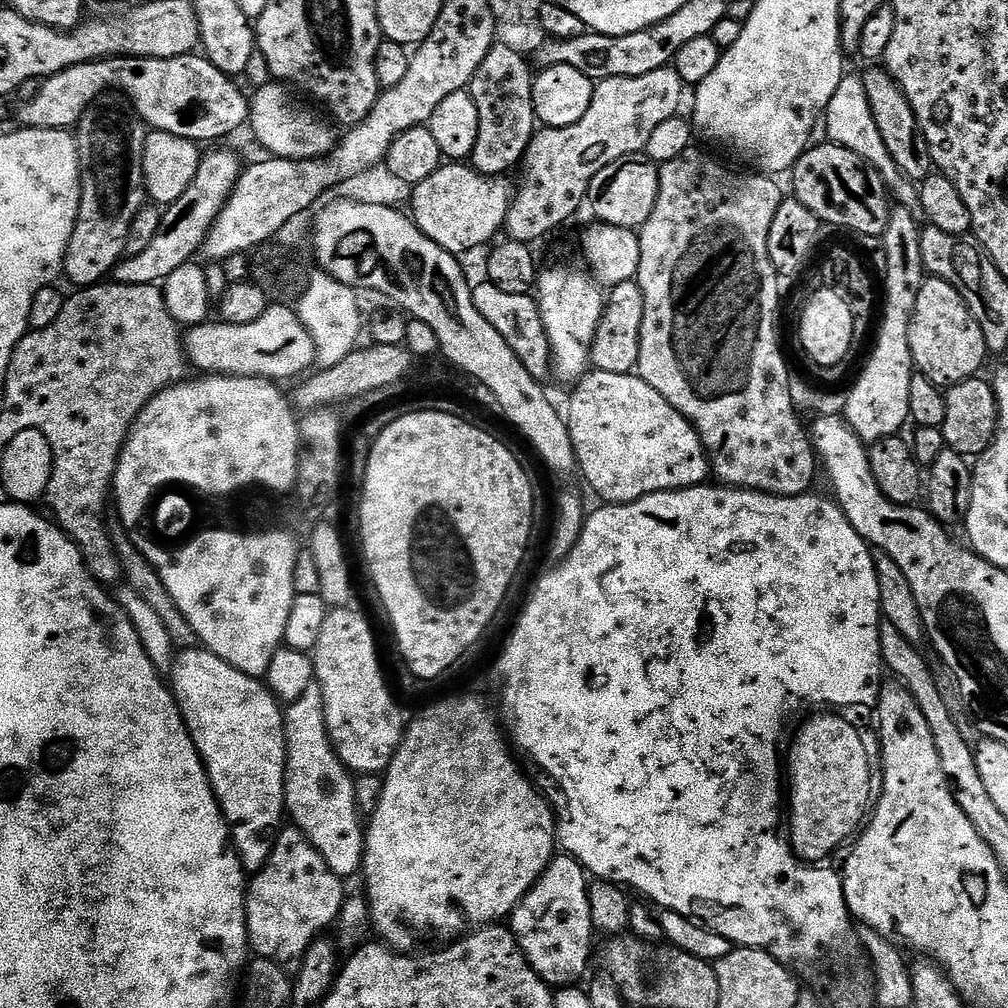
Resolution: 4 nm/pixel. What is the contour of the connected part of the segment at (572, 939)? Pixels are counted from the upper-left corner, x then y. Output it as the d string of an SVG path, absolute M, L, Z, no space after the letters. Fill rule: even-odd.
M559 854L544 868L544 873L525 890L520 901L512 908L510 931L516 937L518 946L528 959L528 967L540 975L549 986L572 986L588 968L588 959L592 956L592 936L594 929L590 918L590 900L588 898L589 877L584 867L573 856Z

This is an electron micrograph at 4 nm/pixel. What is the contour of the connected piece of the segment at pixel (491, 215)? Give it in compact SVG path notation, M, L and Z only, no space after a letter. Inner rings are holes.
M444 162L415 181L411 219L448 252L461 254L484 244L505 227L514 188L503 175L488 176L464 162Z

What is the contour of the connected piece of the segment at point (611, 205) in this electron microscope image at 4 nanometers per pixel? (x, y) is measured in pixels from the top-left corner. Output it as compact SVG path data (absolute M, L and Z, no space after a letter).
M644 154L624 156L620 160L609 160L601 163L593 171L588 181L587 207L592 207L592 212L597 221L610 226L622 226L623 228L639 229L649 217L655 200L658 196L660 184L660 172L657 165L648 159Z

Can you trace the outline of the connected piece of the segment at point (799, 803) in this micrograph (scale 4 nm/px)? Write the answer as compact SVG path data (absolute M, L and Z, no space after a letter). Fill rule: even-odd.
M844 714L812 716L800 728L792 749L786 752L786 776L792 779L792 793L786 796L786 832L792 851L805 862L824 862L843 840L851 841L865 823L874 800L872 760L860 732Z

